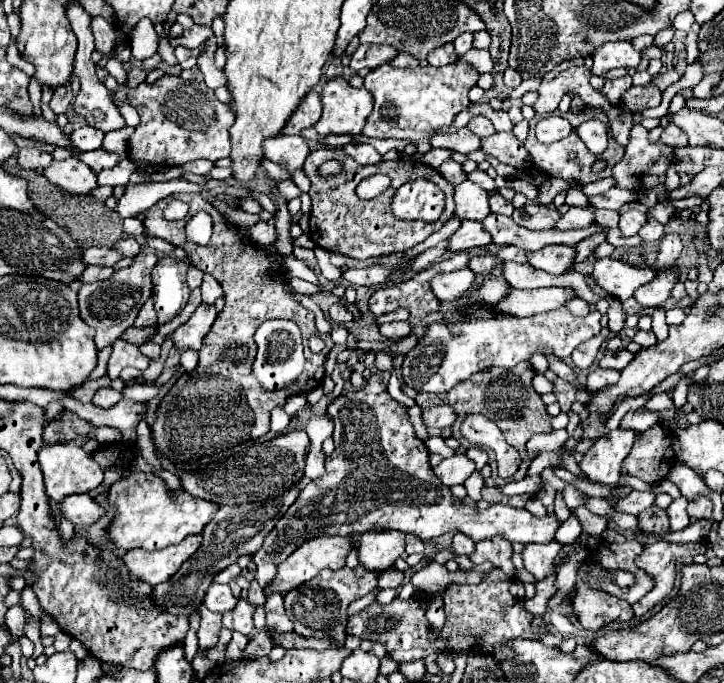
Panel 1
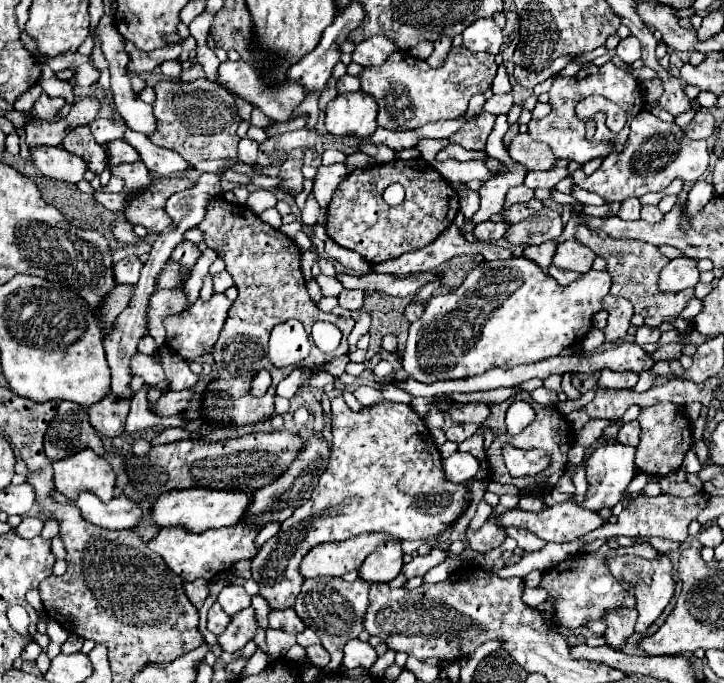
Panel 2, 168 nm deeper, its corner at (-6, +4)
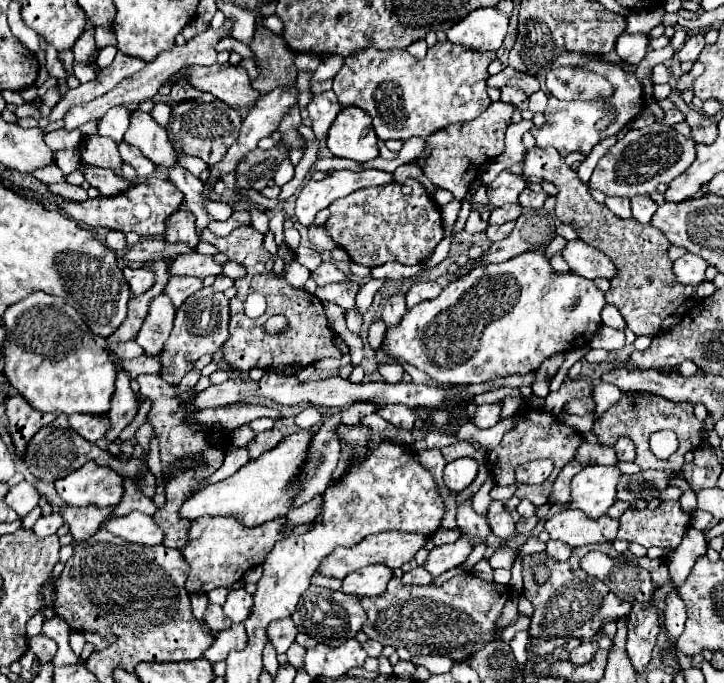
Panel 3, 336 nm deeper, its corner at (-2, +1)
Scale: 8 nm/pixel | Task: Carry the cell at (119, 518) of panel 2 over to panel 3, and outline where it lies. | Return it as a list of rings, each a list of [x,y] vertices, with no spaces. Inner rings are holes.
[[[133,511],[127,517],[107,519],[103,523],[103,527],[129,543],[139,543],[139,545],[147,545],[147,547],[161,545],[165,539],[165,533],[157,527],[153,517],[139,513],[139,511]]]

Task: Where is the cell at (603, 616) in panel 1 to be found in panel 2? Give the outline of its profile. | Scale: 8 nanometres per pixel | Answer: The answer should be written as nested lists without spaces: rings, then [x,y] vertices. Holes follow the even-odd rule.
[[[623,608],[623,610],[607,610],[601,618],[607,626],[605,640],[611,648],[619,648],[625,644],[625,640],[633,634],[635,622],[637,622],[637,610],[635,608]]]

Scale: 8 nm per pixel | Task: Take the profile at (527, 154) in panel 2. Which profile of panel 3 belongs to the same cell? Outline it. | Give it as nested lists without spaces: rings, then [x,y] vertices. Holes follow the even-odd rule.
[[[551,147],[529,149],[525,153],[523,171],[527,177],[541,177],[561,189],[561,199],[555,207],[557,219],[569,223],[577,231],[581,241],[603,251],[619,269],[619,277],[611,281],[611,289],[605,293],[605,301],[621,311],[627,327],[635,335],[653,337],[655,333],[659,333],[663,319],[669,317],[685,301],[685,297],[693,295],[693,287],[681,285],[671,273],[673,261],[667,255],[671,243],[667,243],[667,237],[653,225],[639,225],[639,221],[635,219],[615,217],[605,205],[597,203],[591,197],[577,171],[573,171],[565,163],[565,159]]]

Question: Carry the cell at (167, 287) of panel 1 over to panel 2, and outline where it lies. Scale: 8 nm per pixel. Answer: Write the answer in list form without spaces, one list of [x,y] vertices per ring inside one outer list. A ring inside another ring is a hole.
[[[181,242],[181,244],[173,250],[171,260],[179,262],[181,270],[187,272],[187,270],[191,270],[191,266],[195,266],[195,262],[197,262],[199,256],[201,256],[201,252],[197,250],[195,244],[191,244],[191,242]]]

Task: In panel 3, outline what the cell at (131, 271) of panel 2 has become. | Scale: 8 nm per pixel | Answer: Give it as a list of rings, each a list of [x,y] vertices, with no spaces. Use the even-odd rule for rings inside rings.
[[[125,267],[123,273],[133,295],[145,293],[147,289],[151,289],[151,285],[155,285],[155,273],[149,269],[127,269]]]

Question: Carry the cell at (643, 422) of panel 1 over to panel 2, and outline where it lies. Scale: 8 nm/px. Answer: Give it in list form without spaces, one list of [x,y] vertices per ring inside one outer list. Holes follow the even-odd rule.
[[[631,420],[631,422],[625,422],[623,428],[619,430],[619,436],[617,440],[621,444],[631,444],[631,446],[637,446],[639,444],[639,434],[641,434],[641,426],[637,420]]]

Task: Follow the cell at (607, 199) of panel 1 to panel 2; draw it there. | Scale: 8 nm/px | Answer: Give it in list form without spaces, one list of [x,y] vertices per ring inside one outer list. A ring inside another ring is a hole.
[[[575,188],[573,190],[573,196],[583,202],[583,204],[595,204],[595,206],[601,206],[601,204],[607,204],[605,198],[599,198],[597,194],[591,194],[591,192],[585,192],[583,188]]]

